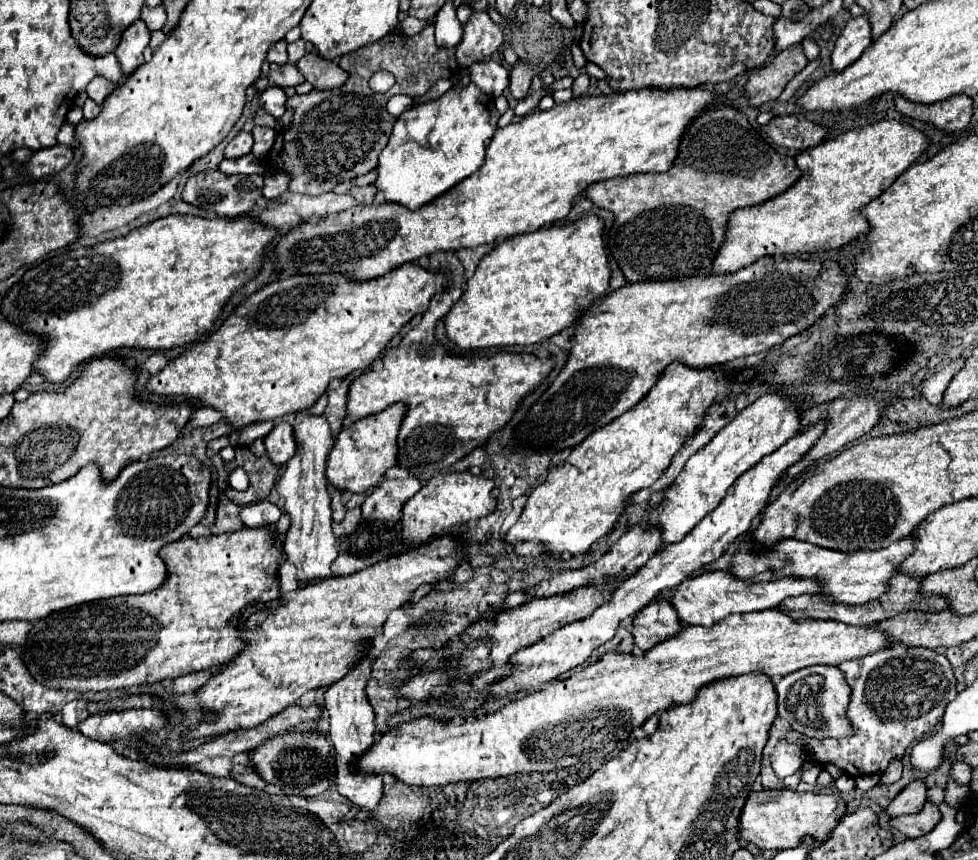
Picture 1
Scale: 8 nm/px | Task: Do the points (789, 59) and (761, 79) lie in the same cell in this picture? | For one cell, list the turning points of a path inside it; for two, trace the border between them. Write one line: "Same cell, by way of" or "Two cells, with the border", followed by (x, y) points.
Same cell, by way of (777, 76)

